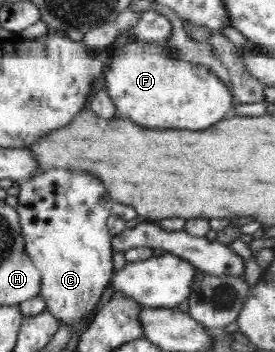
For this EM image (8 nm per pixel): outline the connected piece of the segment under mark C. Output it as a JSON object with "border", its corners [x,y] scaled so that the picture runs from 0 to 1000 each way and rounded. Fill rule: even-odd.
{"border":[[[182,480],[153,494],[138,491],[116,506],[65,520],[73,531],[62,605],[69,636],[91,682],[91,713],[109,739],[145,764],[153,787],[153,824],[145,838],[167,855],[167,881],[196,895],[218,920],[240,918],[284,932],[364,852],[371,832],[396,810],[415,778],[407,753],[407,670],[389,634],[407,602],[407,568],[385,557],[378,520],[349,500],[247,489],[233,480]]]}

